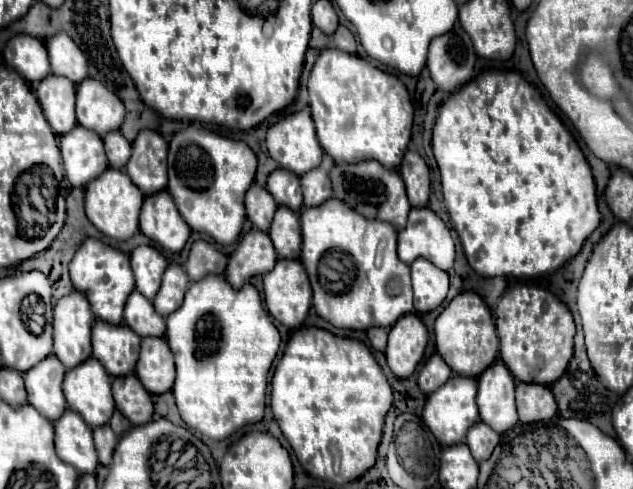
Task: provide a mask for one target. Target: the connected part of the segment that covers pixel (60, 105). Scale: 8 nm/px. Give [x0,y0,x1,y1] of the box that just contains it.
[35,74,75,136]

